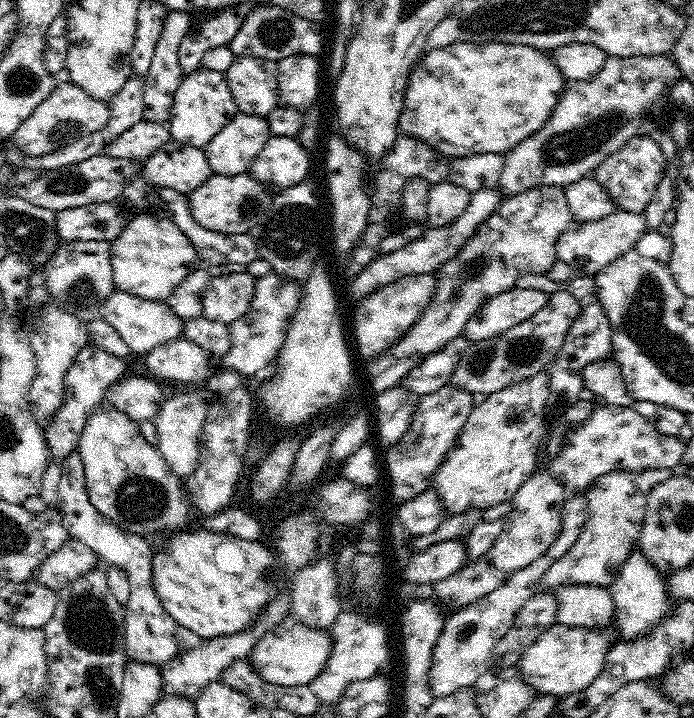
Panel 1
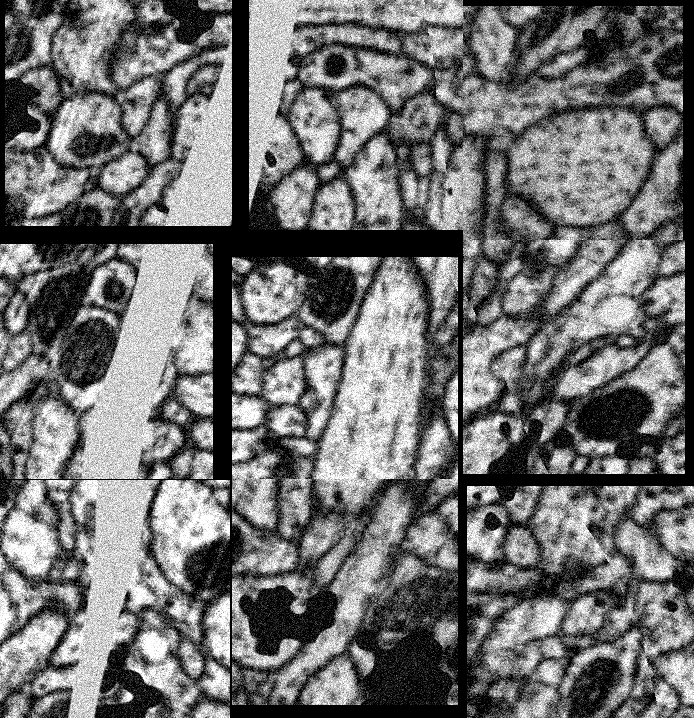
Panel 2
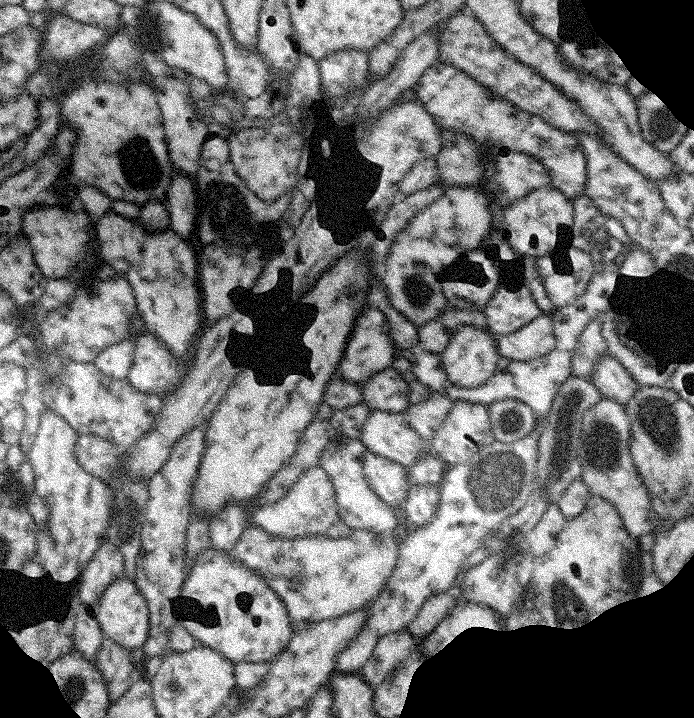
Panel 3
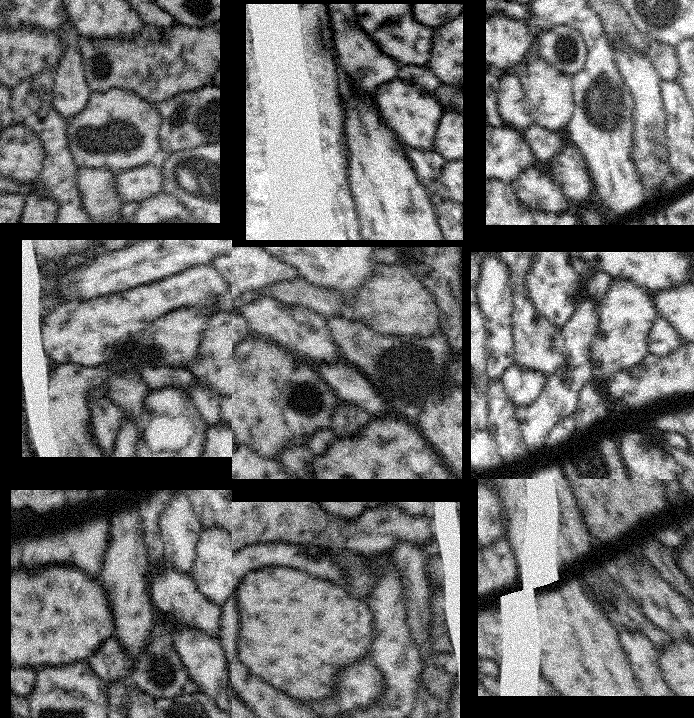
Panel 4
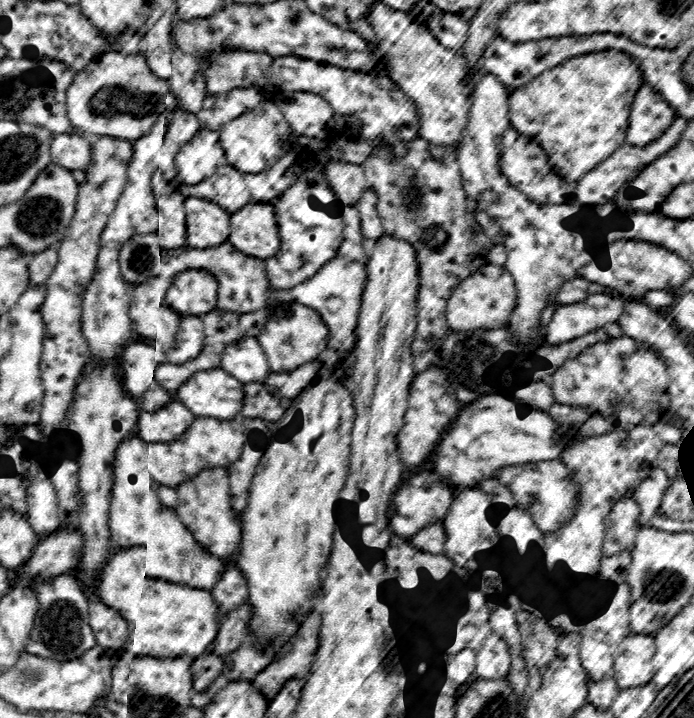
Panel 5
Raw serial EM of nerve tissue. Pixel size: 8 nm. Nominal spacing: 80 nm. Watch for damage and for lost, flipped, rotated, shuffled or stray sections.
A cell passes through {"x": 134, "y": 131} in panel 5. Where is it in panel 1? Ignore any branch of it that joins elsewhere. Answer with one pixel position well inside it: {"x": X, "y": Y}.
{"x": 66, "y": 116}

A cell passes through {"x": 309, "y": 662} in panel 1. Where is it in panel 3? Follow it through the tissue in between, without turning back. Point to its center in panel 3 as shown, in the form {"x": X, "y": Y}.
{"x": 123, "y": 616}

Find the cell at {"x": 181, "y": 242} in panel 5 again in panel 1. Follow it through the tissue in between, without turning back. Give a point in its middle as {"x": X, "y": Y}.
{"x": 175, "y": 166}

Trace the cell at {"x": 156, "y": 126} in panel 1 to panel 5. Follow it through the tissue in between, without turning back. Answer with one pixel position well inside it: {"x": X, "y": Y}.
{"x": 70, "y": 152}

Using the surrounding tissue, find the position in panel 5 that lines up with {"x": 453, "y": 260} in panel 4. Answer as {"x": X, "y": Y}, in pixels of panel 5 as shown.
{"x": 436, "y": 248}

